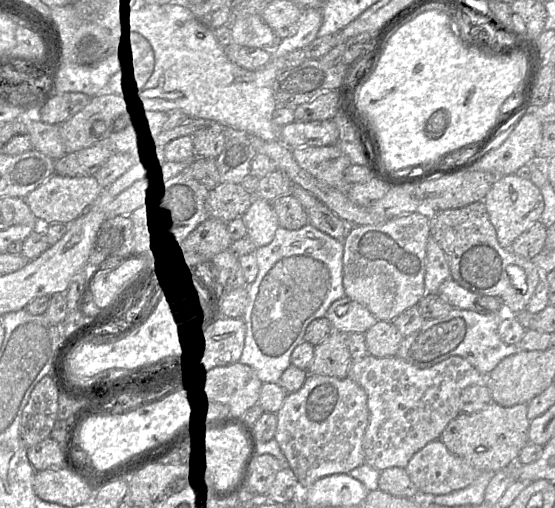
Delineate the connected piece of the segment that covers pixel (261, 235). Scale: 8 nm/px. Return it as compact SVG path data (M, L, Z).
M255 197L242 217L247 228L247 237L257 248L270 244L279 228L278 218L271 203Z

